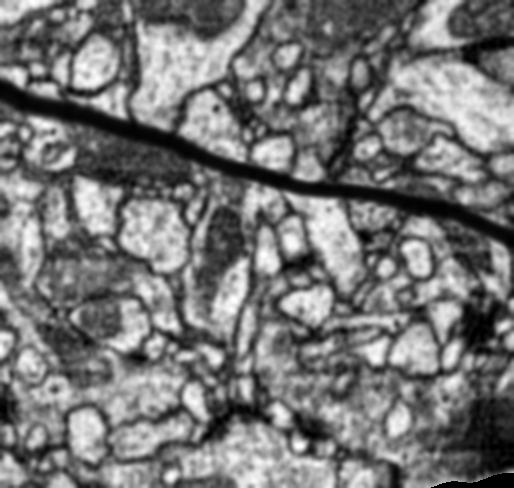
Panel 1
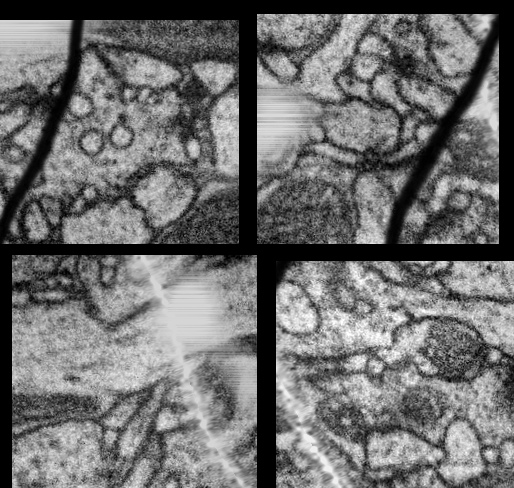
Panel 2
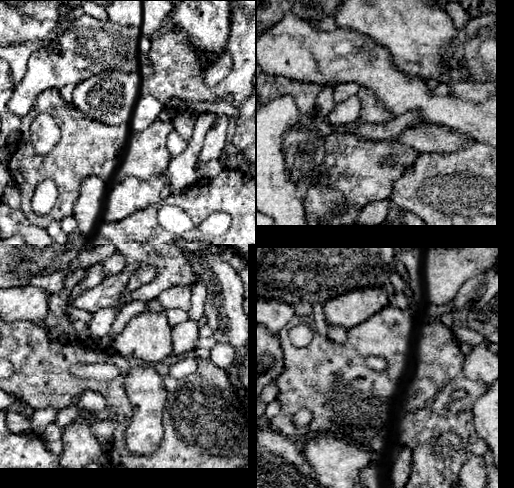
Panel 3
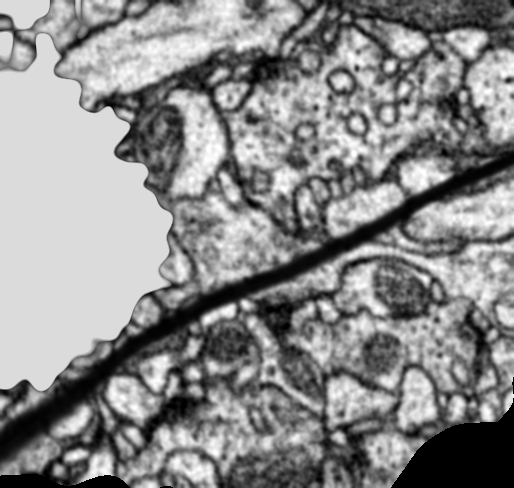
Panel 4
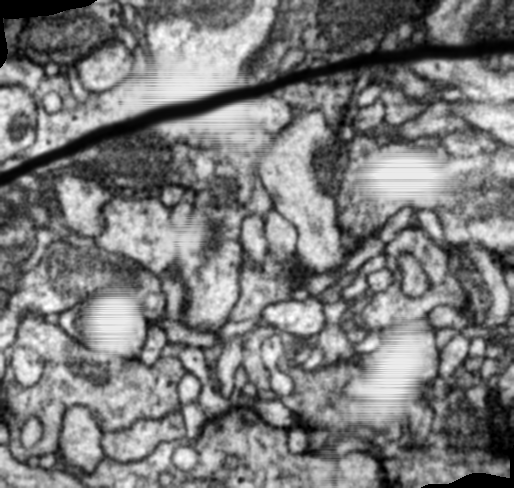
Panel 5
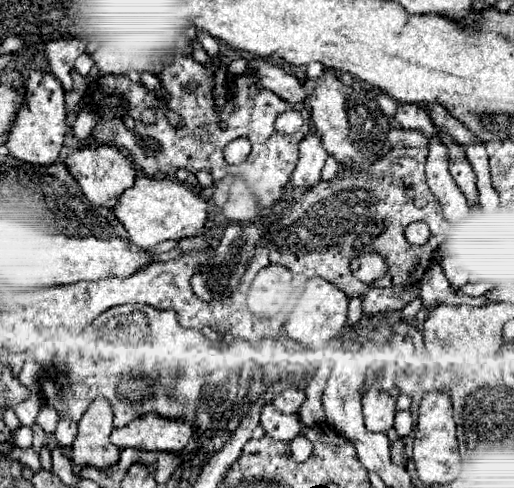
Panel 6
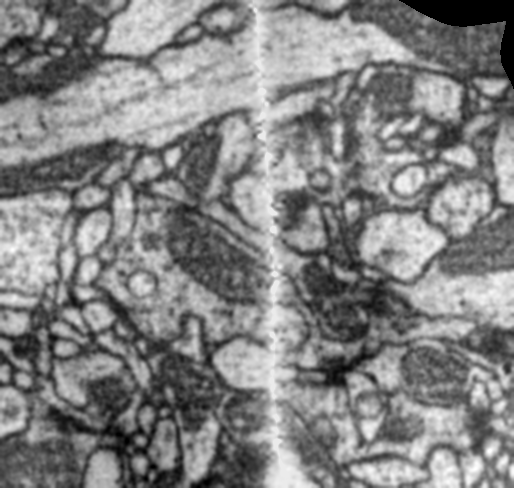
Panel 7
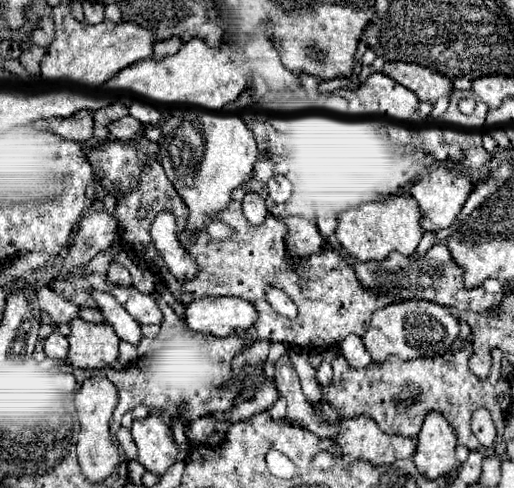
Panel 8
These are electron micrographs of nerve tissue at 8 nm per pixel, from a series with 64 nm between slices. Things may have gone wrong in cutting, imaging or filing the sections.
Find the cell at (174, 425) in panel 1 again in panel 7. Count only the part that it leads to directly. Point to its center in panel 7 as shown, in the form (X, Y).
(387, 472)

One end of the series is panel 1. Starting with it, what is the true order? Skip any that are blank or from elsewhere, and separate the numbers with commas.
1, 5, 3, 8, 4, 2, 6, 7

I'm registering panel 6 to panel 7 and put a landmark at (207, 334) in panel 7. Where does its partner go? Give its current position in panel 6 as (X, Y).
(351, 284)

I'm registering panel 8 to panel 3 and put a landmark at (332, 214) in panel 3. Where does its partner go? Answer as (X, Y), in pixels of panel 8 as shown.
(152, 218)

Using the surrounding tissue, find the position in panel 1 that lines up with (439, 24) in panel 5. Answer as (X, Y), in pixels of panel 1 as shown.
(429, 18)

